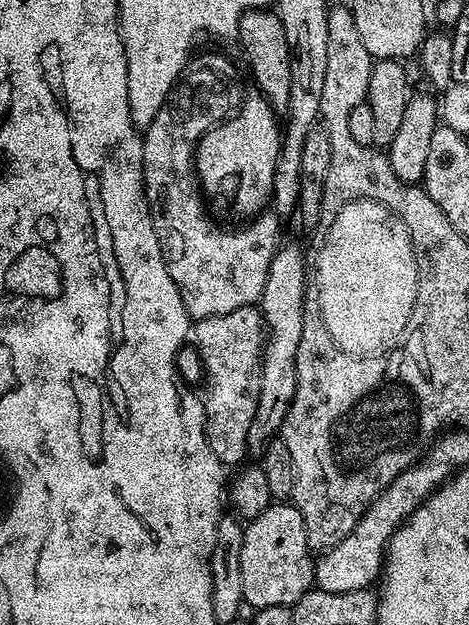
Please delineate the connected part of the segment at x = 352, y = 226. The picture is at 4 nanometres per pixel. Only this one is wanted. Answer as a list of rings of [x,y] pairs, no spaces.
[[[349,199],[343,204],[344,207],[332,219],[328,232],[324,235],[324,244],[316,255],[316,299],[315,302],[320,308],[320,319],[326,325],[330,337],[340,349],[348,355],[382,355],[397,346],[398,340],[408,330],[408,322],[412,316],[412,310],[418,297],[420,288],[420,274],[418,273],[418,261],[414,257],[414,245],[406,225],[388,206],[378,199]]]

